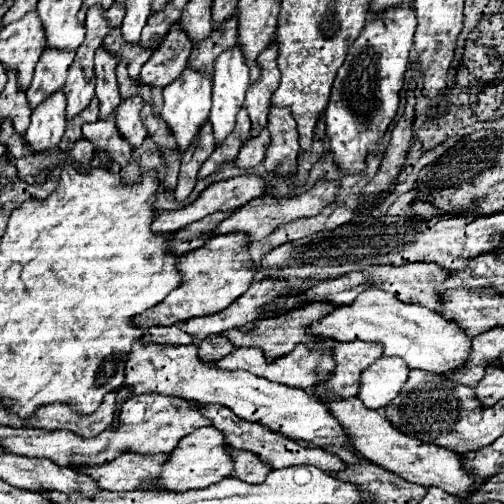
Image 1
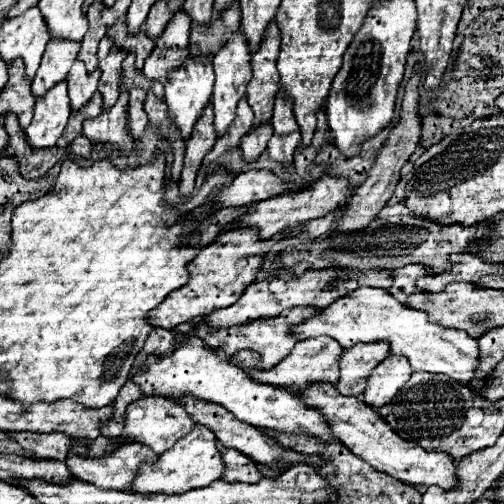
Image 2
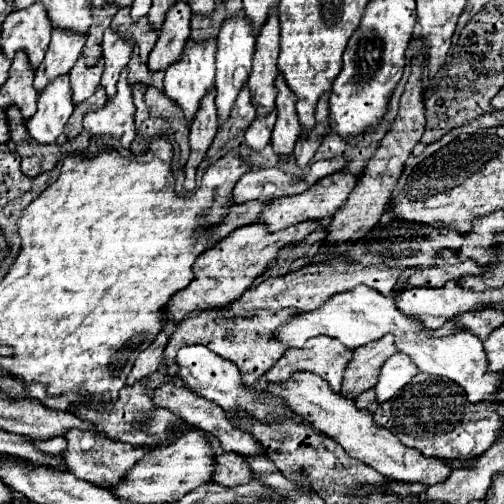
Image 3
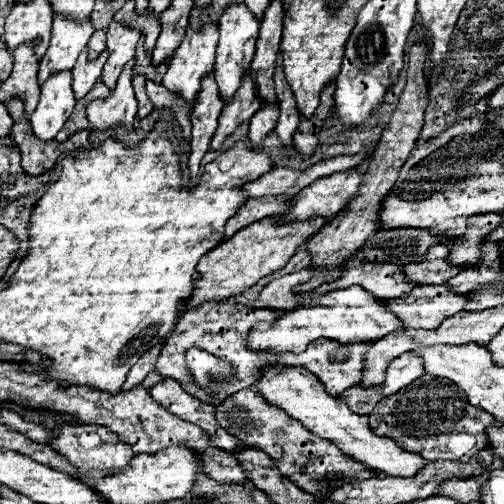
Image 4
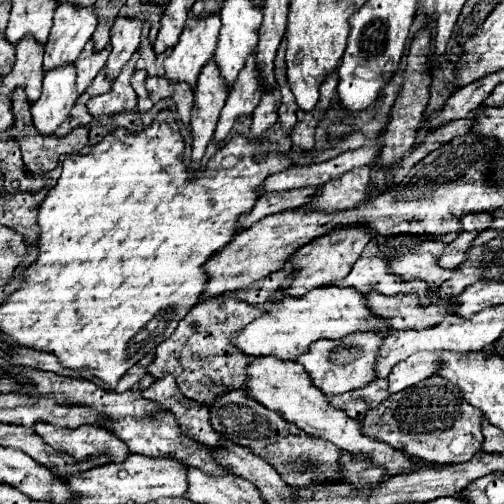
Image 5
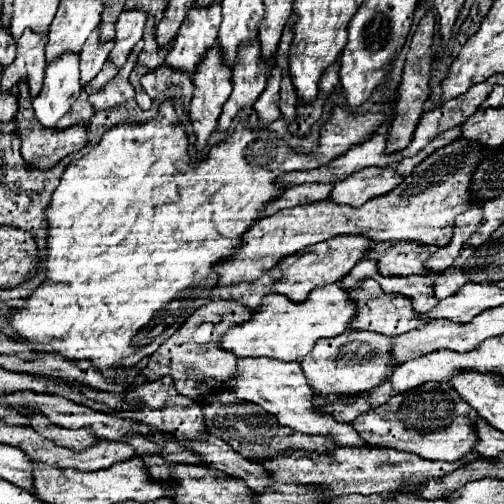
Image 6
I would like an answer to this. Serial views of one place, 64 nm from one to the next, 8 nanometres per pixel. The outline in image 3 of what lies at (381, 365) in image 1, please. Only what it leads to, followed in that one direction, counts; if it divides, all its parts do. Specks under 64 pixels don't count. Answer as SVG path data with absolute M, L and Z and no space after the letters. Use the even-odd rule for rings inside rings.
M396 354L386 360L384 368L380 370L380 380L376 384L376 398L378 404L390 400L400 388L404 388L414 376L418 374L418 366L406 354Z

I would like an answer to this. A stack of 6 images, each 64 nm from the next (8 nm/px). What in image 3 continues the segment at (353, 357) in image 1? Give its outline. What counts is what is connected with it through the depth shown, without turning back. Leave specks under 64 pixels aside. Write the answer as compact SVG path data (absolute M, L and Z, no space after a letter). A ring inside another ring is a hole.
M392 334L356 348L352 364L348 364L348 372L344 372L342 392L348 398L352 398L352 396L358 396L360 392L374 388L380 368L396 352L398 350L396 350L396 342Z

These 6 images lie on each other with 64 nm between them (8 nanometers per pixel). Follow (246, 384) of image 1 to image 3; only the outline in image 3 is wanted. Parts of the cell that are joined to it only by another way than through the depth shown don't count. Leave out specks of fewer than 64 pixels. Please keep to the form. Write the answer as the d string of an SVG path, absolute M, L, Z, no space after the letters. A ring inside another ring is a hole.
M200 344L180 348L178 366L180 366L180 374L176 378L170 378L174 384L184 384L198 396L216 402L224 410L234 410L234 412L248 410L250 416L254 416L256 420L264 420L264 422L270 422L272 418L280 418L280 416L294 416L282 404L280 398L274 398L268 392L258 392L254 388L246 388L244 384L240 384L240 372L238 372L236 364L232 364L230 360L224 360L222 356L216 356L214 352L210 352L208 348L204 348Z

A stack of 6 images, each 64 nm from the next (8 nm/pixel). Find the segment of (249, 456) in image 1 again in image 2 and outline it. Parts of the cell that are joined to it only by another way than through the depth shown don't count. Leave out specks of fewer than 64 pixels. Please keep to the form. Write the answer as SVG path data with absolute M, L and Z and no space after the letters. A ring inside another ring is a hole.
M222 448L220 452L222 452L224 466L226 466L222 472L222 480L254 483L263 478L258 470L258 464L250 458L246 458L244 454L240 454L236 450L226 450L226 448Z

